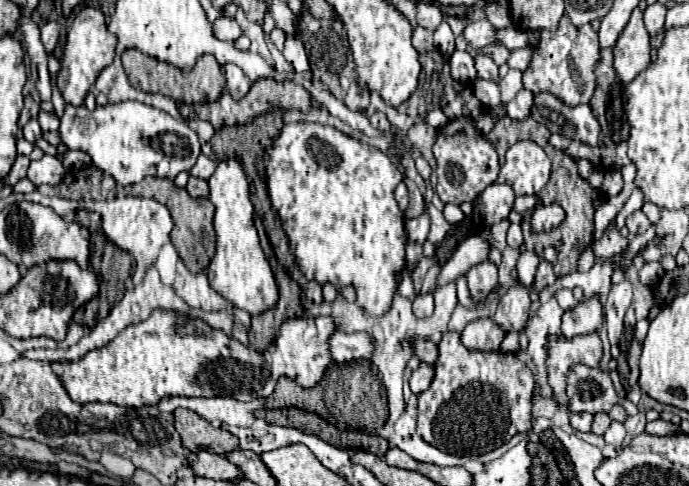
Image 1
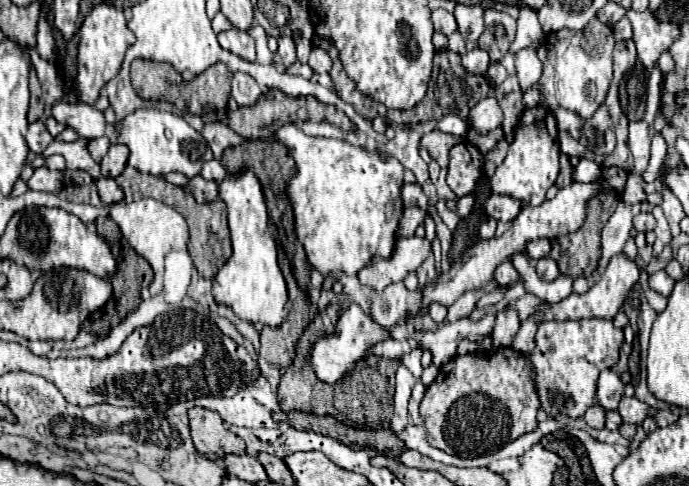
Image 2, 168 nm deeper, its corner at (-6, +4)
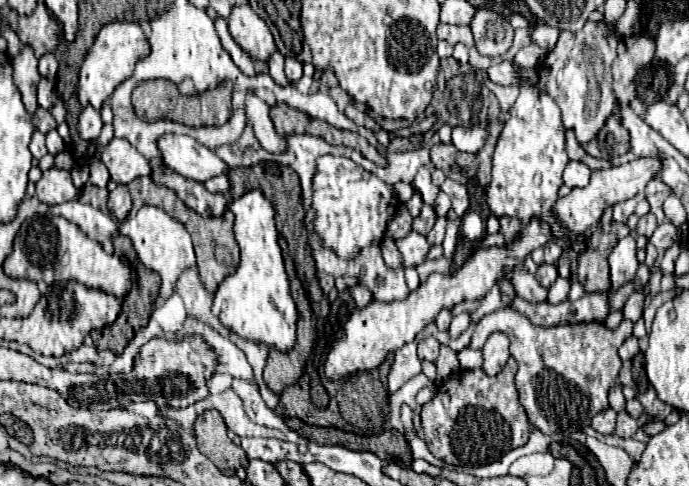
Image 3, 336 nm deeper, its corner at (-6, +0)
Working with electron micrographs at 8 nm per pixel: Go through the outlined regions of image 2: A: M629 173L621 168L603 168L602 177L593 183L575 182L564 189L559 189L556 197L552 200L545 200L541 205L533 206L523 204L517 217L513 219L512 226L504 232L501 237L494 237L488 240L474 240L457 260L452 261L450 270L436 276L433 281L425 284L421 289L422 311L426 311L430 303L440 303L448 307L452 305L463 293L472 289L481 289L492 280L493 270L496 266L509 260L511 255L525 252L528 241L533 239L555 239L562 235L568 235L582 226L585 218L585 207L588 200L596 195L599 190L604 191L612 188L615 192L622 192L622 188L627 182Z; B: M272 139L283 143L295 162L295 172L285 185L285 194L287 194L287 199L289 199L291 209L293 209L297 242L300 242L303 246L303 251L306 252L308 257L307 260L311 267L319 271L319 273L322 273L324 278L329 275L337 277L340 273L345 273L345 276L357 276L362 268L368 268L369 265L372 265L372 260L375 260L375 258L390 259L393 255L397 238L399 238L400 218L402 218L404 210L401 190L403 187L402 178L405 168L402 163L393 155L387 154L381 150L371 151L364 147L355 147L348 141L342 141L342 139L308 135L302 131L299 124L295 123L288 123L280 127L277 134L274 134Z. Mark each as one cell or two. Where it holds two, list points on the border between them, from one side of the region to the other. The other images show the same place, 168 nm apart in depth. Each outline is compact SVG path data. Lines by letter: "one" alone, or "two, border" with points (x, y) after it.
A: one
B: one

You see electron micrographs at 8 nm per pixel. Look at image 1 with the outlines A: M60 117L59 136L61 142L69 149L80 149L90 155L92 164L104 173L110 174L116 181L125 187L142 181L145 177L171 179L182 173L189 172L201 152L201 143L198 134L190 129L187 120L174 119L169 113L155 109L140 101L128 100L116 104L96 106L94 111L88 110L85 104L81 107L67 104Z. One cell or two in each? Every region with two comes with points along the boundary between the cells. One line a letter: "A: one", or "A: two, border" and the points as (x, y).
A: one

